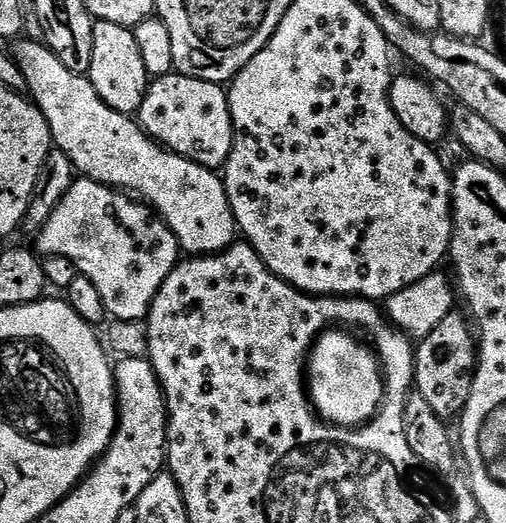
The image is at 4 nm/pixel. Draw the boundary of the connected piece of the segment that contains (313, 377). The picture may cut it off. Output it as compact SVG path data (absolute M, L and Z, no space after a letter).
M330 328L315 339L306 364L307 397L315 413L323 421L333 426L357 428L365 425L377 414L385 394L385 379L382 377L381 365L377 355L366 345L360 344L349 331Z

